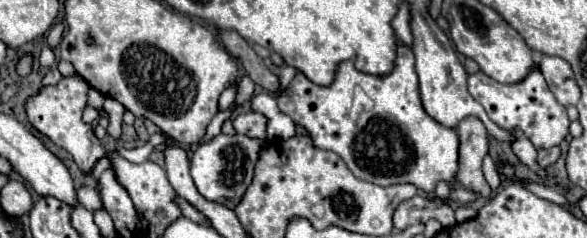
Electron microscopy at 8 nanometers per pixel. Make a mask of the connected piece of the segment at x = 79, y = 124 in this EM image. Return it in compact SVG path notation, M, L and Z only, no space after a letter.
M72 75L72 77L62 77L58 85L48 85L48 87L40 87L36 95L32 95L30 99L26 99L24 103L24 109L26 109L26 115L28 115L28 121L32 123L32 127L36 131L40 131L42 135L50 137L52 143L56 143L58 147L64 147L76 161L76 165L88 173L96 159L104 157L104 155L110 155L104 151L104 147L100 145L98 137L94 135L92 131L92 125L90 123L84 123L82 121L82 111L86 107L86 95L88 95L88 85L86 81L80 81L78 75Z

